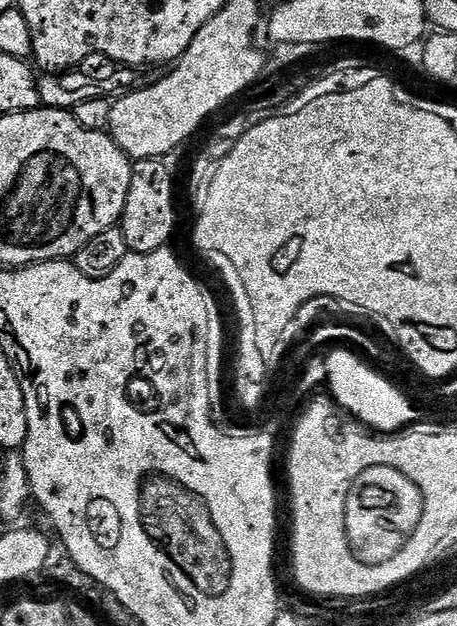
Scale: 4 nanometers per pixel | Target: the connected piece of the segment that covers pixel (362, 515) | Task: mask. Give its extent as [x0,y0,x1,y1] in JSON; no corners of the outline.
[344,463,432,567]

